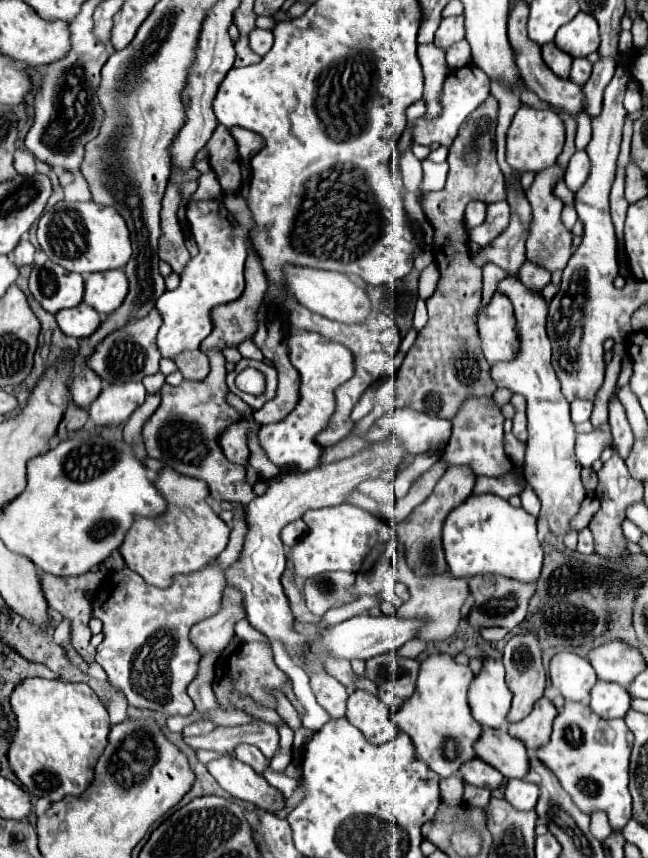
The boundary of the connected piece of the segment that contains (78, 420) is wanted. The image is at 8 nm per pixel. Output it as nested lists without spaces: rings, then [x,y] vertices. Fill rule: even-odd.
[[[68,398],[68,408],[66,408],[64,418],[62,418],[60,426],[58,426],[58,436],[60,436],[60,440],[66,440],[70,432],[80,430],[86,422],[88,422],[88,412],[86,412],[86,410],[80,410],[80,406],[76,406],[76,404],[72,402],[72,398]]]

